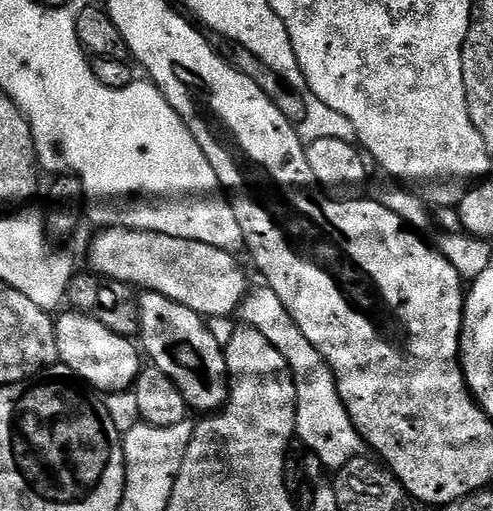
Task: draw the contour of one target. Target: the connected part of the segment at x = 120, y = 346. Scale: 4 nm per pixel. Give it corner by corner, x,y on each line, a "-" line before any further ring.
59,315
56,320
56,338
61,363
66,363
79,376
75,377
91,389
101,390
103,393
127,391
137,380
140,371
138,352
134,349
135,341
108,330
108,326
96,322
96,318
73,315

